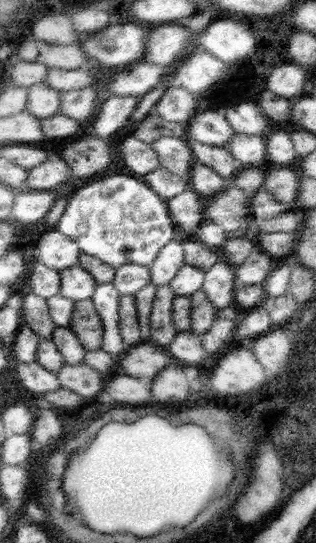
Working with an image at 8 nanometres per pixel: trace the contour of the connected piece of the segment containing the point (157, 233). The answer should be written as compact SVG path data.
M116 174L116 176L96 178L96 182L82 186L68 200L66 210L54 229L76 242L81 252L95 256L116 269L128 263L149 267L164 245L174 238L176 224L170 216L167 201L158 196L147 184L132 176Z

